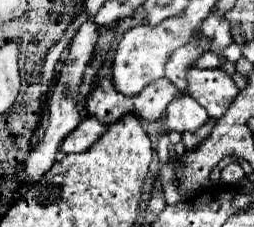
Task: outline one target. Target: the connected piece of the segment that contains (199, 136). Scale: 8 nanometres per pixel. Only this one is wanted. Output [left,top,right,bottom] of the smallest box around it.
[183,119,215,151]

